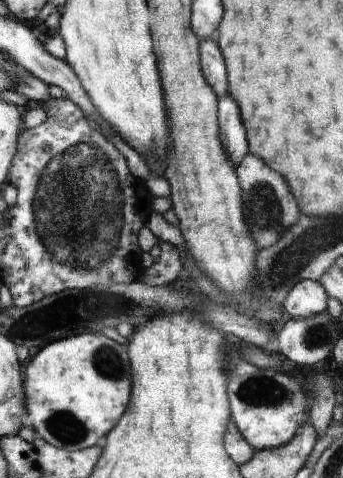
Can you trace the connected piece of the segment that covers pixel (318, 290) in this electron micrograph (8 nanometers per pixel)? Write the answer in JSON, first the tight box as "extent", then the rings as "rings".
{"extent":[281,280,327,319],"rings":[[[318,280],[296,281],[281,309],[285,317],[291,319],[321,314],[327,308],[327,294]]]}

